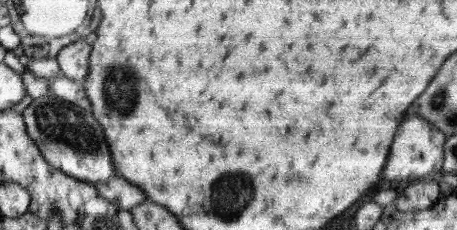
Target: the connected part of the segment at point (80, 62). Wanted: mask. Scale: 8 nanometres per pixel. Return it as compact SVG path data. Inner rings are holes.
M85 36L73 44L68 43L67 46L64 46L56 56L62 74L83 84L88 77L90 51L91 44L86 43Z

